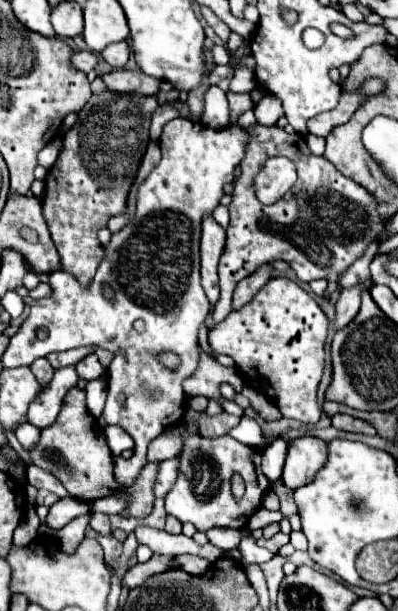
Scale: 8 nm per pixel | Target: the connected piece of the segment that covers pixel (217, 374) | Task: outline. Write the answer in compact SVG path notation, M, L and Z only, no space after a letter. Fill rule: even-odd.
M201 351L199 369L191 377L187 377L187 381L183 381L183 389L189 397L203 396L221 403L221 383L232 384L237 393L240 393L244 380L235 367L223 367L217 359L211 359L205 351Z

